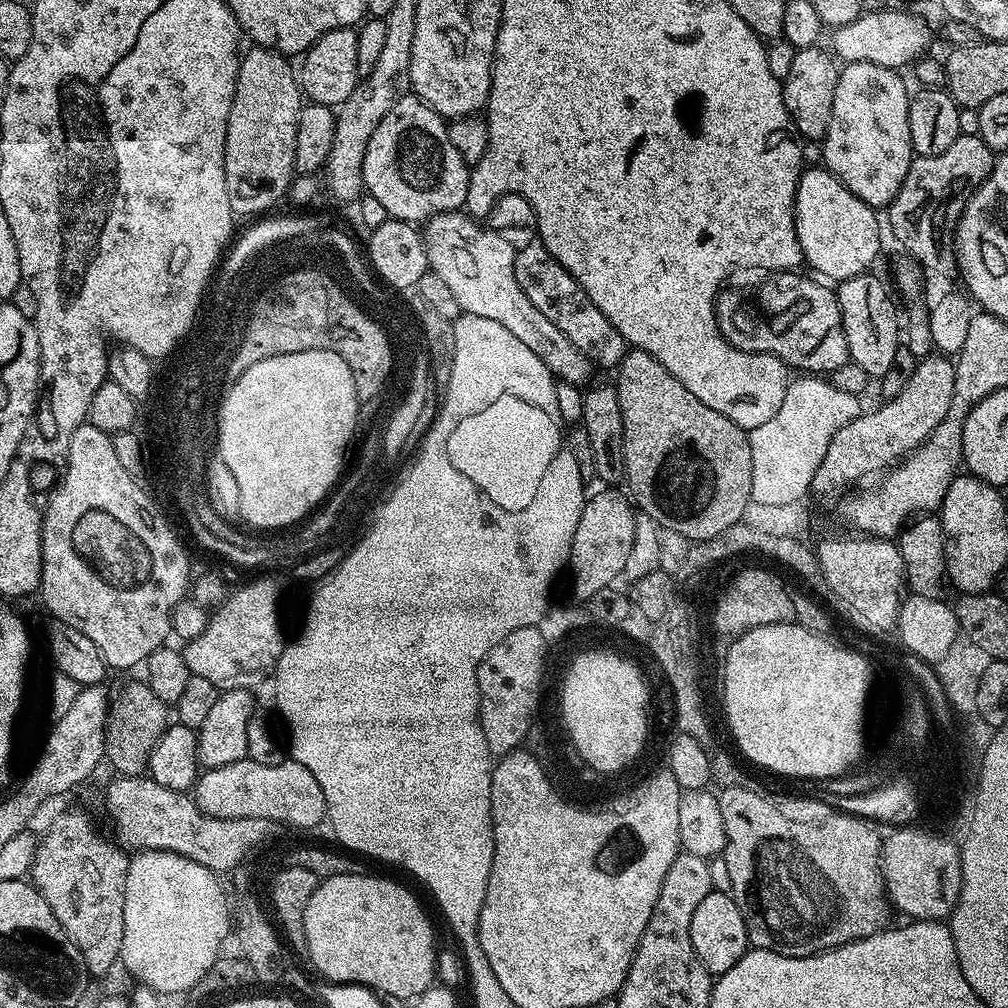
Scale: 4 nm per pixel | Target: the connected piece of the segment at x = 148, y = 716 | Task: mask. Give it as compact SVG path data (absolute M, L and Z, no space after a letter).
M132 680L114 692L108 705L108 724L104 727L104 755L107 763L112 763L113 773L143 777L148 771L150 754L169 723L169 705L161 702L146 682Z

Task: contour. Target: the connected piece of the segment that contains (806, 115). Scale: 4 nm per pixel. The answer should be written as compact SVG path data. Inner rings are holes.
M817 46L793 51L792 61L788 64L788 77L785 75L782 80L786 110L790 114L792 125L805 141L823 141L828 133L830 114L834 110L834 90L838 86L840 68L833 53L828 50L823 52L822 49L823 47Z

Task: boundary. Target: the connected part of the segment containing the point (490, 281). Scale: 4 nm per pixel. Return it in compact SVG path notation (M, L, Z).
M458 210L440 212L429 219L422 232L429 269L450 286L454 298L458 298L461 313L490 318L490 322L506 326L518 342L530 346L530 350L542 358L557 381L570 382L578 389L591 385L592 357L576 347L571 335L565 329L563 332L553 317L542 314L542 310L535 308L530 298L522 294L522 286L516 281L516 246L508 242L509 235L492 228L486 231L478 223Z

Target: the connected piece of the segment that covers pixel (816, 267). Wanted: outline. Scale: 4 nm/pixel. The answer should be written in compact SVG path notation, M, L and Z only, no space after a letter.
M808 166L801 171L800 185L796 187L796 233L807 267L810 266L814 271L829 276L833 282L865 275L880 252L880 224L876 221L876 216L877 209L850 194L850 190L846 190L840 179L827 168Z

